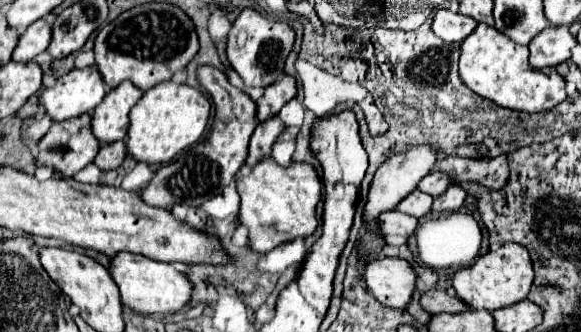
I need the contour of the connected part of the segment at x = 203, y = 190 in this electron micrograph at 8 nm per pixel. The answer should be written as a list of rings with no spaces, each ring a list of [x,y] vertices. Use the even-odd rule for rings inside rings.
[[[209,65],[199,67],[197,79],[215,101],[215,121],[211,125],[209,137],[203,143],[199,143],[193,149],[193,153],[185,153],[169,167],[163,165],[155,171],[147,187],[141,191],[141,199],[151,207],[171,209],[177,203],[189,207],[201,207],[211,197],[219,195],[235,179],[237,171],[245,163],[249,137],[259,123],[255,115],[257,113],[255,103],[243,91],[233,87],[227,75],[215,67]]]

